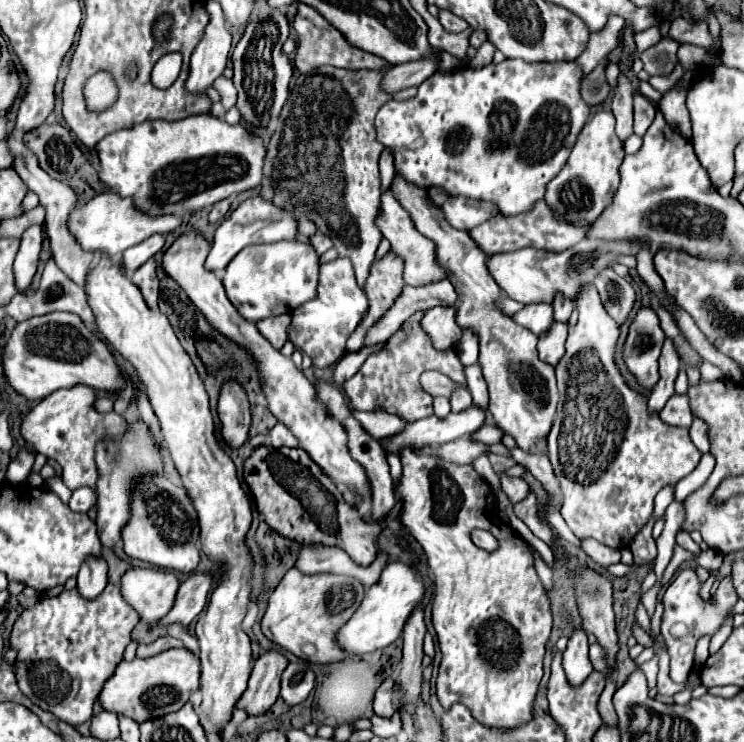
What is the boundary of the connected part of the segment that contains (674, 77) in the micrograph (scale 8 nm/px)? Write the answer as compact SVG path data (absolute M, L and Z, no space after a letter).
M676 65L676 69L672 71L672 75L659 75L652 76L648 79L648 83L656 89L656 91L660 91L660 93L666 93L678 79L682 77L682 67L680 65Z

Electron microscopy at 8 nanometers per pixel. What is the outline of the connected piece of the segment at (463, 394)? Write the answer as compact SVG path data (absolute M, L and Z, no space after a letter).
M454 391L452 399L450 399L450 407L452 407L452 411L464 411L470 403L472 403L472 395L470 395L470 391Z

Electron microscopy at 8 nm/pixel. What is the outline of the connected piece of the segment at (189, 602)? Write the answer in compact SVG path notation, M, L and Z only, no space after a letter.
M206 573L188 575L178 589L178 595L176 595L170 615L164 615L156 623L162 623L162 625L180 623L186 627L206 607L210 589L212 589L212 575L206 575Z

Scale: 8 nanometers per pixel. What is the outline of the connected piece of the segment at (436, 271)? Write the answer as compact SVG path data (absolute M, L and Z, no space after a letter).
M390 191L382 193L382 205L380 205L380 215L376 217L376 225L382 231L382 235L390 241L392 251L404 259L404 263L406 263L404 283L406 285L422 285L422 283L450 279L450 273L438 263L436 255L434 255L434 241L426 239L420 231L416 231L416 227L410 219L410 213L406 209L402 209L402 205L394 199L394 195Z

